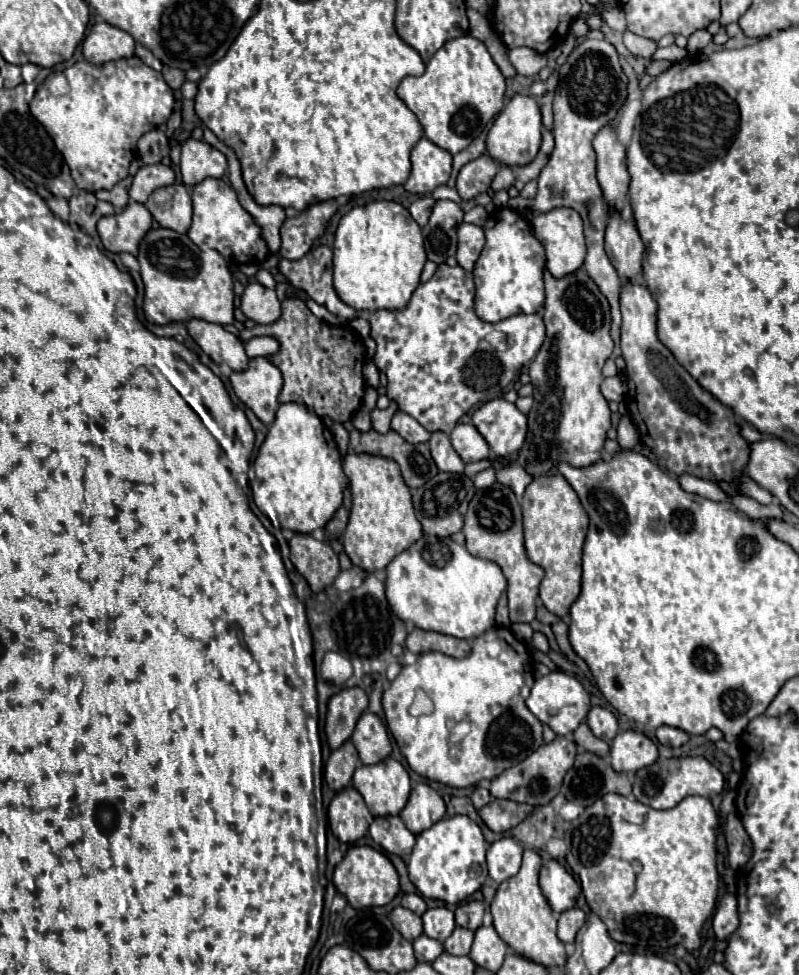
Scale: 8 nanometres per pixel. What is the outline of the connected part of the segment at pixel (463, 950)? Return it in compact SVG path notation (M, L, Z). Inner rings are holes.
M456 926L454 932L450 934L450 938L446 938L444 950L446 950L448 954L454 954L454 956L466 956L466 954L470 952L472 940L474 940L474 932Z

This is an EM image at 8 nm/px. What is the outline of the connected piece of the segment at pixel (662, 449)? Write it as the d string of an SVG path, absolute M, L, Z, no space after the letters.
M626 284L620 294L620 310L622 310L622 358L626 362L626 382L628 382L628 412L638 426L642 444L652 450L658 462L668 468L668 472L682 476L690 474L702 480L712 482L728 482L732 484L746 472L750 458L750 442L746 442L740 434L740 426L736 424L732 408L718 402L708 390L704 390L684 368L680 376L680 364L672 356L672 352L658 340L656 334L656 302L650 292L642 284Z

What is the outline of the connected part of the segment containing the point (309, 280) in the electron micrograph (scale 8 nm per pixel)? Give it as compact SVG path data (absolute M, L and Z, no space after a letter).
M318 246L300 260L280 260L278 270L290 280L290 284L302 288L312 300L326 306L332 314L346 320L360 316L358 310L344 304L332 286L332 248Z

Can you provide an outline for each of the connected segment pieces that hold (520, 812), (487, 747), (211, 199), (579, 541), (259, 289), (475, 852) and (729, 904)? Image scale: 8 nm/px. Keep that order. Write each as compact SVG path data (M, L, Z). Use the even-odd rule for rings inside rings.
M494 798L486 806L482 806L478 810L478 814L490 830L506 832L506 830L514 828L516 824L520 824L532 810L534 808L530 804L518 804L512 800Z
M494 626L472 640L472 650L464 658L450 658L442 652L418 654L418 660L404 666L384 690L382 706L388 730L414 772L454 788L468 788L484 778L496 778L542 744L542 722L524 704L532 684L534 668L528 646L510 628ZM418 688L432 698L434 712L414 718L408 706Z
M206 178L198 182L192 188L192 206L194 216L188 236L200 250L214 248L232 266L238 264L262 266L262 262L268 258L268 246L260 238L260 228L254 224L250 214L246 214L246 210L240 206L230 184L226 184L220 178Z
M560 472L536 476L528 484L522 498L522 512L528 558L546 570L540 584L540 598L550 612L566 616L570 604L580 594L582 546L588 532L588 514L584 512L578 494Z
M250 282L240 298L240 310L258 324L270 324L280 318L280 302L276 290L270 290L258 282Z
M456 814L438 820L416 836L416 846L408 860L408 874L424 898L444 900L446 904L464 902L484 884L486 868L486 840L476 822L468 816Z
M726 892L718 902L718 908L712 918L712 928L716 938L720 940L726 940L738 928L738 904L734 894Z

